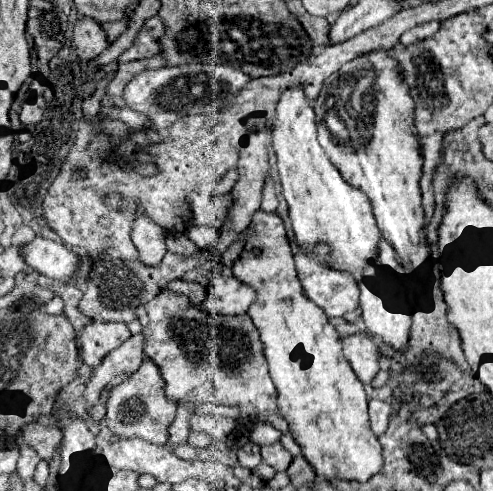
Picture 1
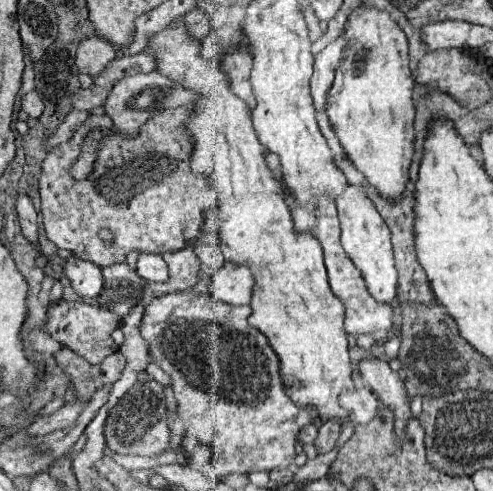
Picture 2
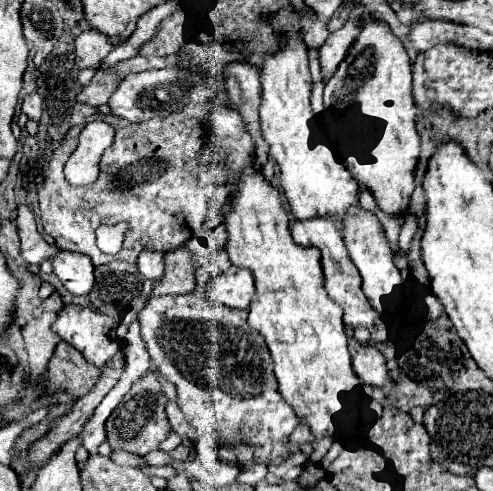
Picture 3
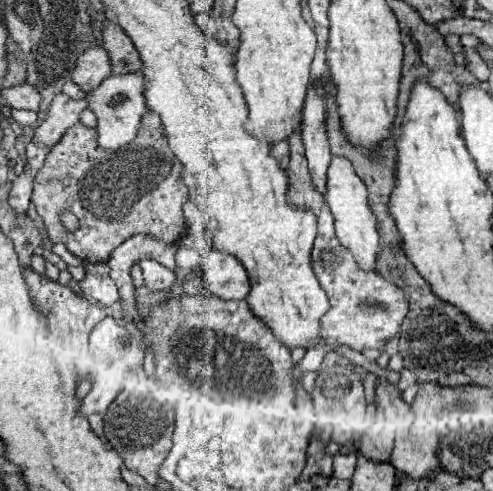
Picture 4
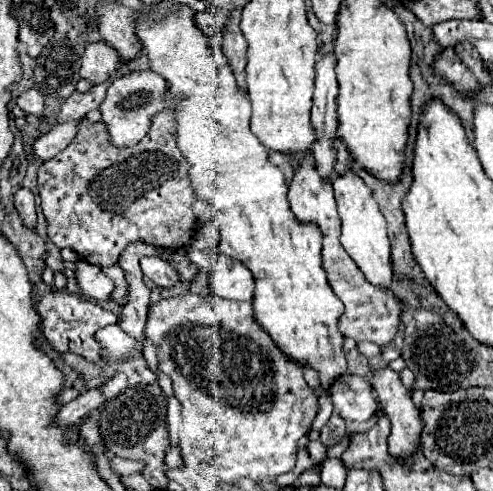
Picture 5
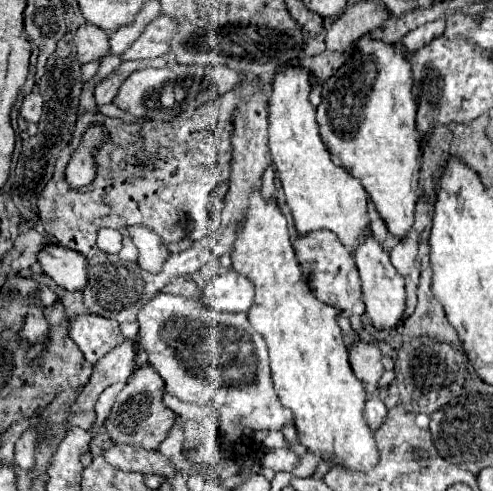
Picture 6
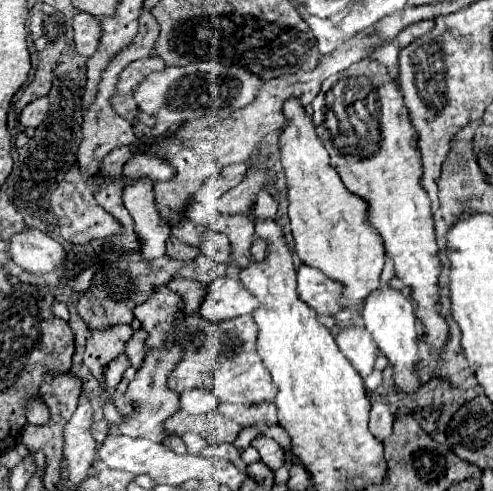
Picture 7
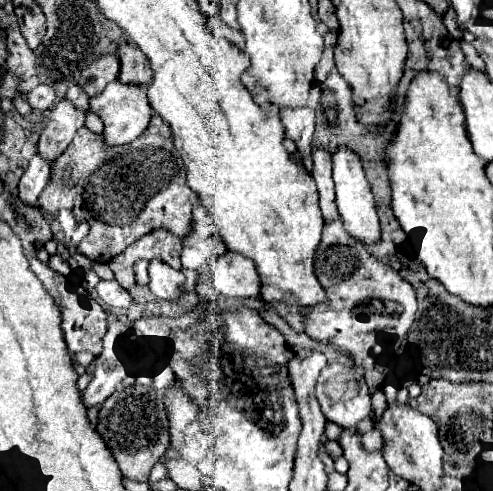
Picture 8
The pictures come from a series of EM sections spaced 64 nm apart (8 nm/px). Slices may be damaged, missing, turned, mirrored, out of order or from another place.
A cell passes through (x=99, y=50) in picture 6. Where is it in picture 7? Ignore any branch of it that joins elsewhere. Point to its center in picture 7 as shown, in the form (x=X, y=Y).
(x=88, y=31)

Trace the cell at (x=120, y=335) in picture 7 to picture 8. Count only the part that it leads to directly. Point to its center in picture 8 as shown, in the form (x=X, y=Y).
(x=84, y=322)

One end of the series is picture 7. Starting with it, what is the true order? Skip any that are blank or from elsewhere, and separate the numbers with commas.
7, 1, 6, 3, 2, 5, 4, 8

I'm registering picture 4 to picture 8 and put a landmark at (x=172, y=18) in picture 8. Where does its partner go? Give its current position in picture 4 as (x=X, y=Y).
(x=165, y=17)

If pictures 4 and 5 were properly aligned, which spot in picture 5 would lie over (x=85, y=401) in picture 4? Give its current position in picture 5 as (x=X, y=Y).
(x=78, y=400)

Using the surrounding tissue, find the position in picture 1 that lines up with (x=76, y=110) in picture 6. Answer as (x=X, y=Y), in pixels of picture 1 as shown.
(x=76, y=110)

